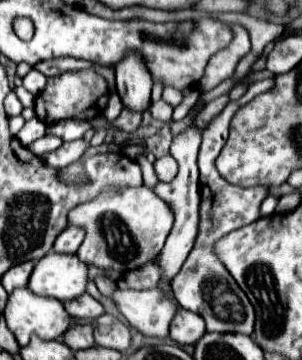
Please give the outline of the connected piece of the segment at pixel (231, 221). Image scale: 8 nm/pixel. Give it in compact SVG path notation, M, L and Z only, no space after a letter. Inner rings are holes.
M263 79L263 81L255 81L247 93L225 105L225 109L213 117L207 125L207 129L203 129L203 143L199 149L199 185L201 185L201 203L199 203L199 211L201 211L201 221L199 221L199 233L195 239L195 245L189 253L189 257L185 259L181 271L173 277L171 281L171 289L175 295L175 301L187 309L193 311L197 315L201 315L205 319L207 331L217 331L217 333L243 333L243 335L251 335L253 333L253 323L255 323L255 313L253 307L247 299L247 295L239 289L239 285L235 283L235 279L229 275L229 271L225 269L225 265L217 259L215 255L215 243L225 237L227 233L241 229L253 221L257 221L261 217L261 203L263 199L269 195L269 189L263 185L255 185L255 187L235 187L229 181L225 181L219 171L215 169L215 159L219 155L219 151L223 149L225 141L227 141L227 133L229 133L229 121L235 115L235 111L243 105L247 105L255 95L261 95L265 91L269 91L275 85L273 79Z

